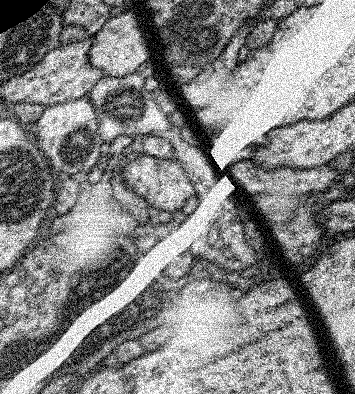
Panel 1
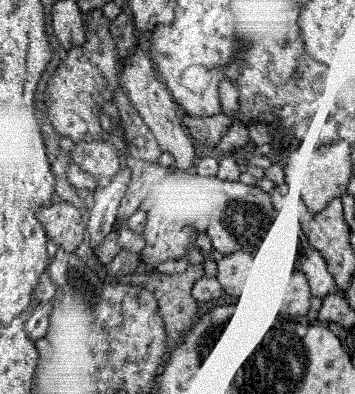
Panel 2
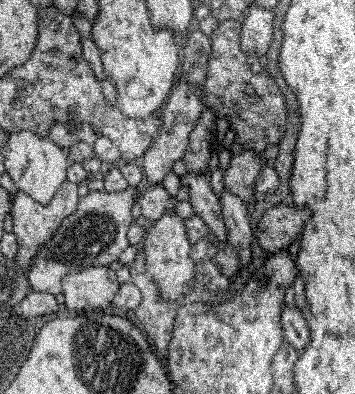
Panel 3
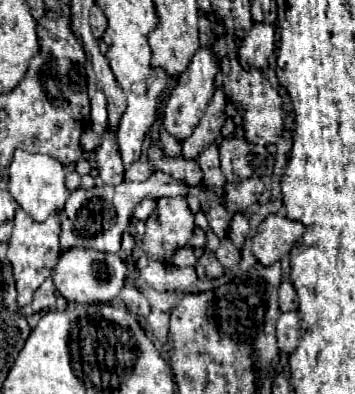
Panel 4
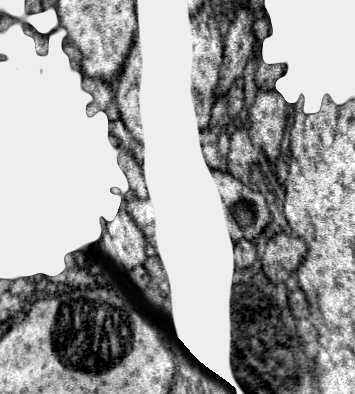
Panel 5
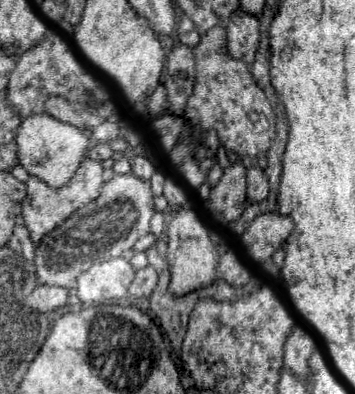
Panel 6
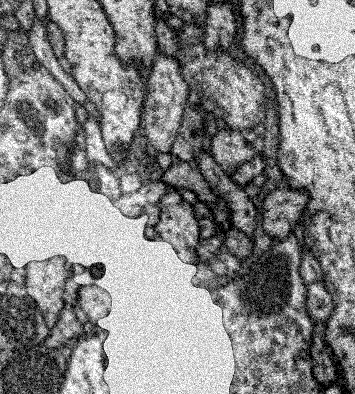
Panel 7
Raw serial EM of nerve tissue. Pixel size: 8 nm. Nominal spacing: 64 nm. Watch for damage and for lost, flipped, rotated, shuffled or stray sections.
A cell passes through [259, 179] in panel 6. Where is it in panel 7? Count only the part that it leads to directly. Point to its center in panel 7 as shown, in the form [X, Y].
[243, 176]

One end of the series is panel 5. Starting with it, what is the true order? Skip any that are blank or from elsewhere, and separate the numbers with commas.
5, 1, 4, 7, 2, 3, 6

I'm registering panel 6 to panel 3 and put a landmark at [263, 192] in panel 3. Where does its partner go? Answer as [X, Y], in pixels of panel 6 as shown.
[249, 203]

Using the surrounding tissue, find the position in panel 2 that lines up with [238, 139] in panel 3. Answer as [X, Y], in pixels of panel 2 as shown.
[101, 132]

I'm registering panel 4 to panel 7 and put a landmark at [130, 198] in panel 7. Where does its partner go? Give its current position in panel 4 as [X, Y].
[131, 187]

